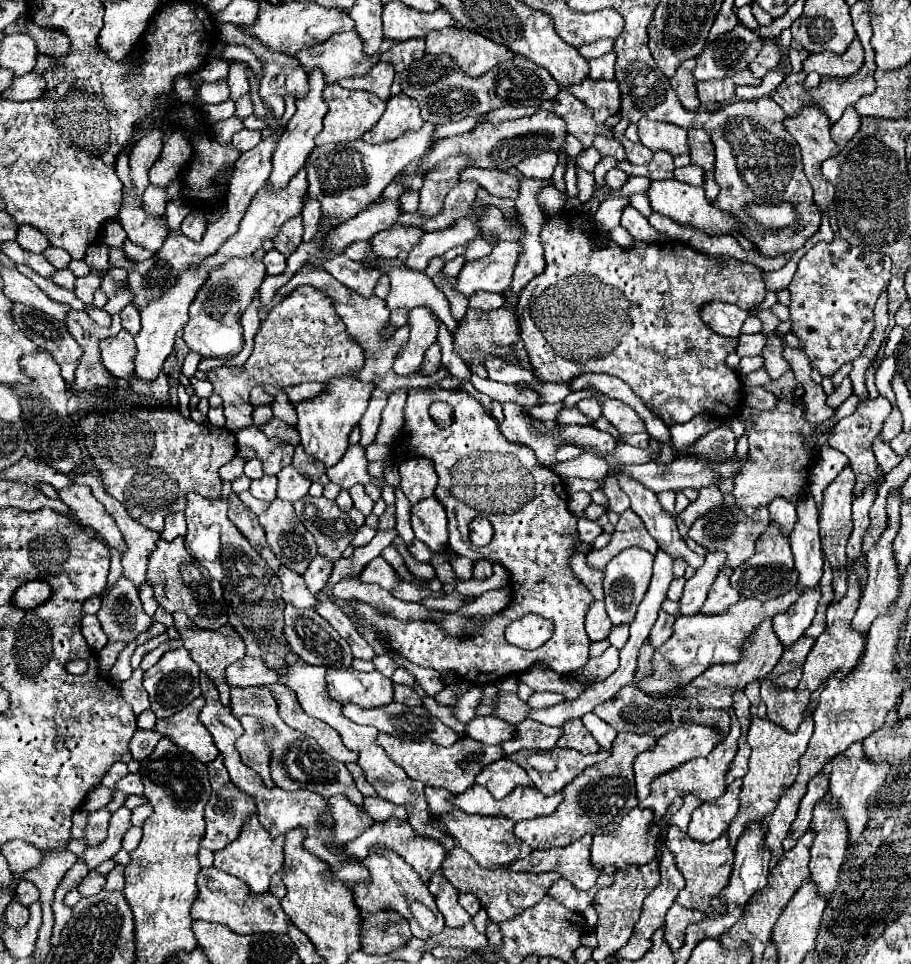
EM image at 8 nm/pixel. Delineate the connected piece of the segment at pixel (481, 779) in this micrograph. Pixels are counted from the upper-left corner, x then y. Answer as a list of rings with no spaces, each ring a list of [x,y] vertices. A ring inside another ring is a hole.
[[[509,758],[485,766],[481,774],[475,778],[475,782],[485,786],[497,800],[505,798],[515,786],[533,786],[527,772]]]

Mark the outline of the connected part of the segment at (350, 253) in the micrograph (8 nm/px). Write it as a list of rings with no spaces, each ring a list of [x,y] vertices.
[[[353,242],[351,248],[345,248],[343,254],[351,260],[361,262],[361,258],[365,258],[365,250],[369,250],[369,242]]]

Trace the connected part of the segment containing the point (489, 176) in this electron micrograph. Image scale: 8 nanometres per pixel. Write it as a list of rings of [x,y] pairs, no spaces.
[[[467,168],[461,172],[461,180],[477,180],[489,194],[499,198],[517,198],[517,176],[501,170]]]

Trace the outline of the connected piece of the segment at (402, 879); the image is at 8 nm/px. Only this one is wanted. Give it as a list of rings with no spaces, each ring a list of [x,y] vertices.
[[[375,850],[369,854],[369,858],[355,858],[369,870],[369,882],[361,882],[361,886],[353,886],[355,904],[361,910],[385,910],[393,908],[403,918],[409,920],[411,932],[417,938],[429,938],[433,934],[439,934],[445,926],[445,920],[441,918],[441,912],[437,910],[435,898],[429,894],[427,886],[421,882],[419,874],[399,856],[391,850]]]

